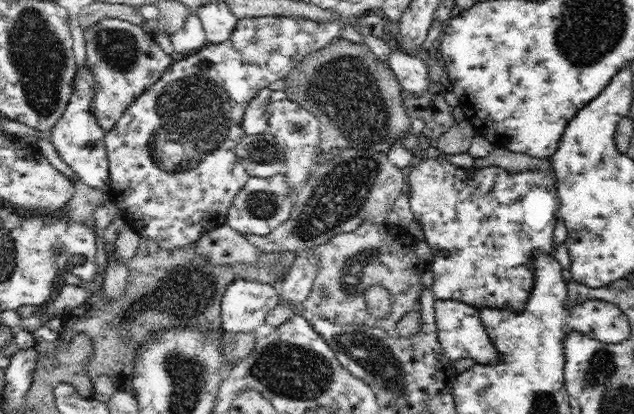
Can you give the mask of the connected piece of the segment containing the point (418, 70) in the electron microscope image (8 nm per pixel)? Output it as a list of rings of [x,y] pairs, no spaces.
[[[395,42],[391,43],[392,53],[387,60],[402,89],[424,96],[428,90],[428,68],[416,55],[408,55]]]

